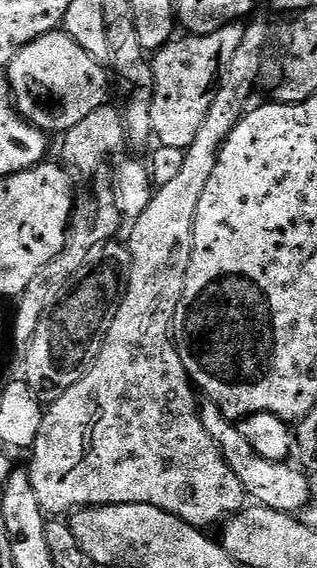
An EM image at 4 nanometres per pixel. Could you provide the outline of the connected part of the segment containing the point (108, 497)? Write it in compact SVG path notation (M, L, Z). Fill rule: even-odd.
M256 18L245 24L244 37L236 53L232 53L230 60L222 66L212 109L208 109L208 117L204 117L204 125L200 125L192 145L185 148L180 169L168 185L157 188L151 194L148 209L133 220L124 290L97 344L96 354L74 383L53 400L55 403L50 408L47 406L43 410L36 441L28 451L30 481L43 512L70 513L84 507L139 503L156 505L156 509L164 509L188 525L208 529L212 523L237 514L247 502L248 496L236 473L228 469L224 457L208 437L198 417L198 407L194 403L196 391L174 348L172 324L178 298L182 295L182 280L186 277L187 244L194 228L194 210L196 205L200 205L204 185L218 164L219 150L248 110L246 102L250 99L254 78L262 67L262 49L270 31L264 20Z

